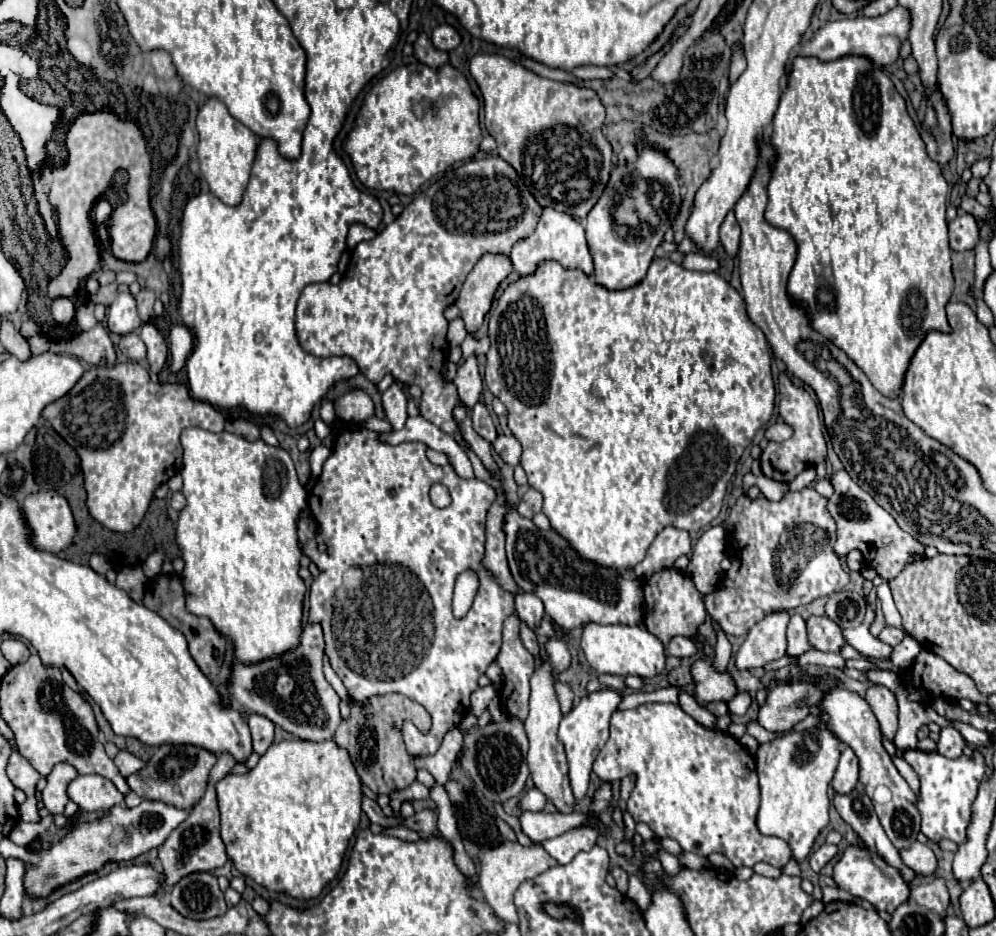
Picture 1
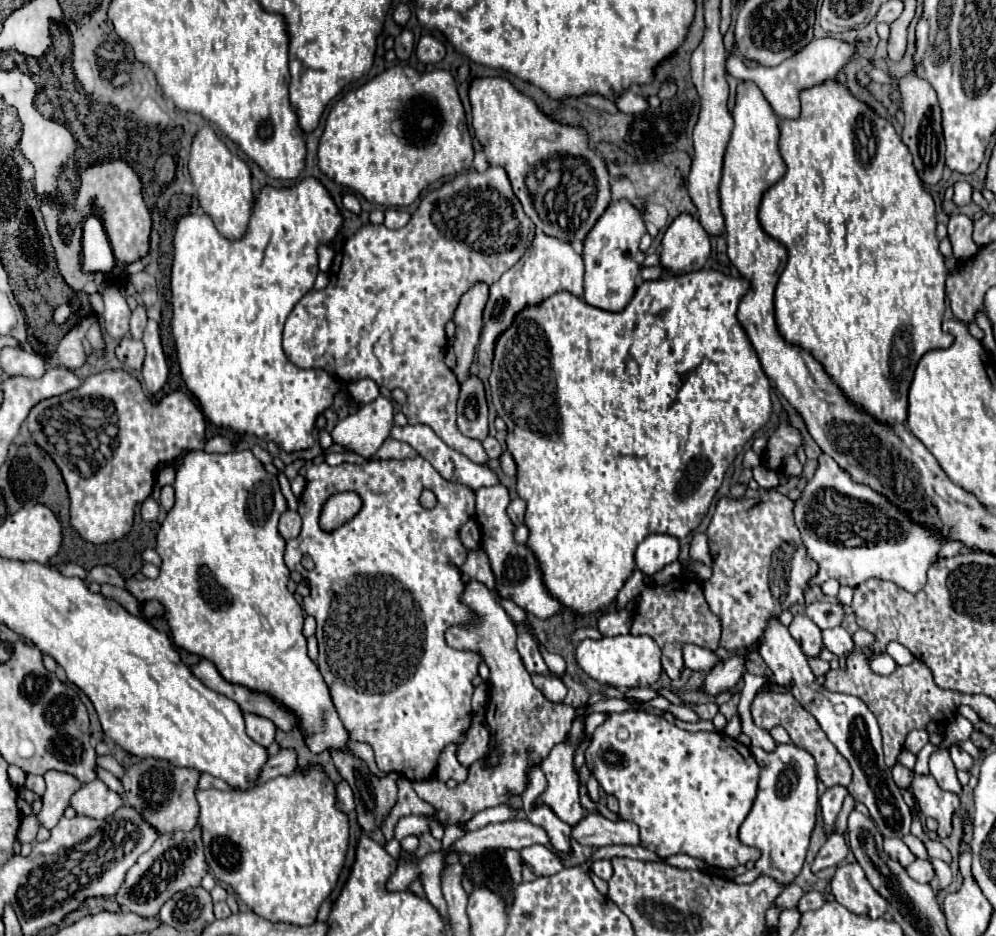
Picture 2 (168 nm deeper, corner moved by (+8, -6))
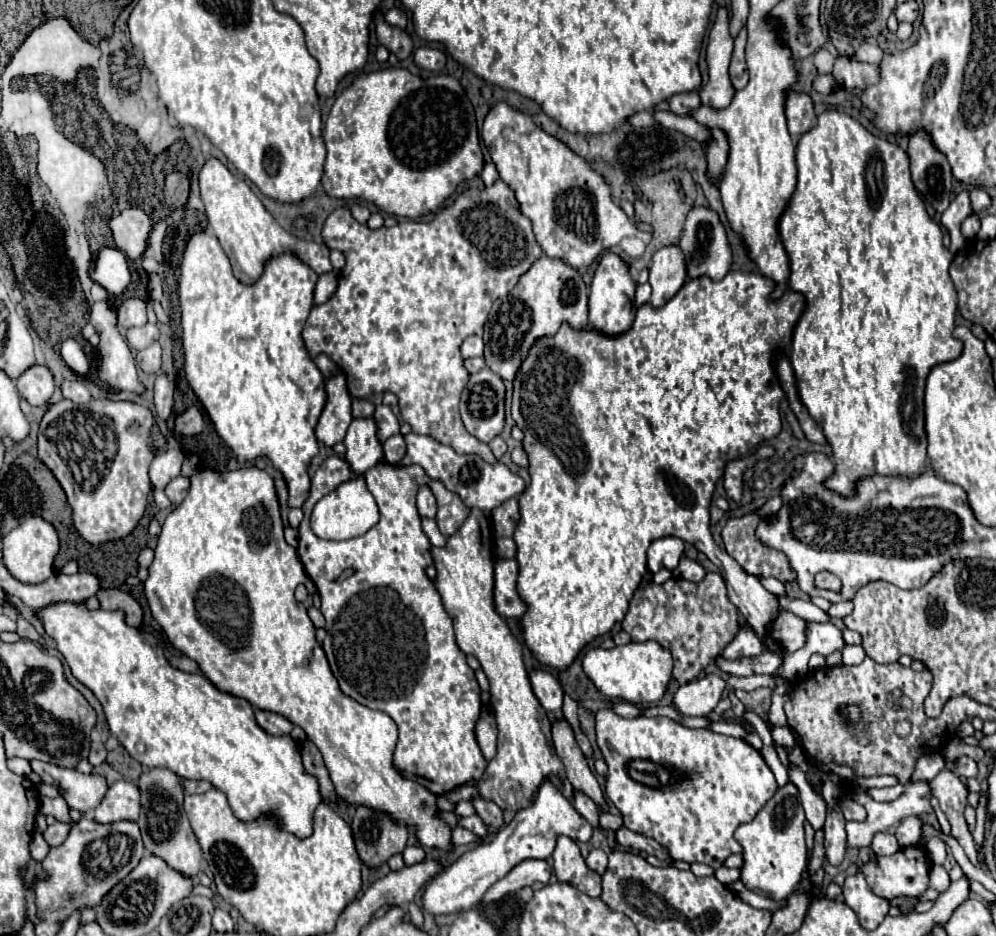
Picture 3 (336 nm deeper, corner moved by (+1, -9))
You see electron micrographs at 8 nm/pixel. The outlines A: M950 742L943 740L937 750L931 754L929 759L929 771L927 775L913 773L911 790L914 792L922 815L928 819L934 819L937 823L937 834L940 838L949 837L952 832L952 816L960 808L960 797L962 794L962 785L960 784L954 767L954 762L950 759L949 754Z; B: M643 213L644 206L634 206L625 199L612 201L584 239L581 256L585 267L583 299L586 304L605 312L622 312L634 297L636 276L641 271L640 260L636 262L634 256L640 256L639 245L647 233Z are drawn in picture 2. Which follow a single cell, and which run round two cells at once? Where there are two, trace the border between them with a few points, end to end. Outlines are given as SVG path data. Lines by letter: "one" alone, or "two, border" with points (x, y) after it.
A: two, border (930, 773), (943, 789), (959, 794)
B: one

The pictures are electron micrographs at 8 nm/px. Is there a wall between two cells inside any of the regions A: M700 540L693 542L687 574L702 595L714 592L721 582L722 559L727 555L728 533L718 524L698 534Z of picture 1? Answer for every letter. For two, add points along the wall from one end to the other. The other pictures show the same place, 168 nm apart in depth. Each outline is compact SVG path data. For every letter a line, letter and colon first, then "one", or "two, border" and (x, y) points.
A: one

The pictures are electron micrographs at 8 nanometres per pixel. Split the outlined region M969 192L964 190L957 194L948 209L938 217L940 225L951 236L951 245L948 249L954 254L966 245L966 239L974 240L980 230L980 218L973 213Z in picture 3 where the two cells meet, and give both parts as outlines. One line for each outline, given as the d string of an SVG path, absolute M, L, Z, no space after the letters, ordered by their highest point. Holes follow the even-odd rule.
M961 191L957 197L950 202L948 209L939 215L938 221L943 229L950 234L951 245L948 247L954 254L966 245L966 237L961 233L961 223L972 215L971 201L969 200L970 191Z
M972 213L969 215L962 223L961 223L961 233L963 237L966 239L974 240L975 236L977 236L977 232L979 232L980 228L980 218L976 213Z

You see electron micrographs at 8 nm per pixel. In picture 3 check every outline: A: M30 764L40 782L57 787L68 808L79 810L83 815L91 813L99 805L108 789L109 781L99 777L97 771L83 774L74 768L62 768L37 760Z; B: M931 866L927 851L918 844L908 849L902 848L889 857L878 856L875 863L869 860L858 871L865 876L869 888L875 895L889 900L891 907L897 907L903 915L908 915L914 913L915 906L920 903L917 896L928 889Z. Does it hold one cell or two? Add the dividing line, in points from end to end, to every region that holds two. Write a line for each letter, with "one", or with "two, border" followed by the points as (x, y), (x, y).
A: one
B: two, border (916, 896), (899, 895), (889, 900)

